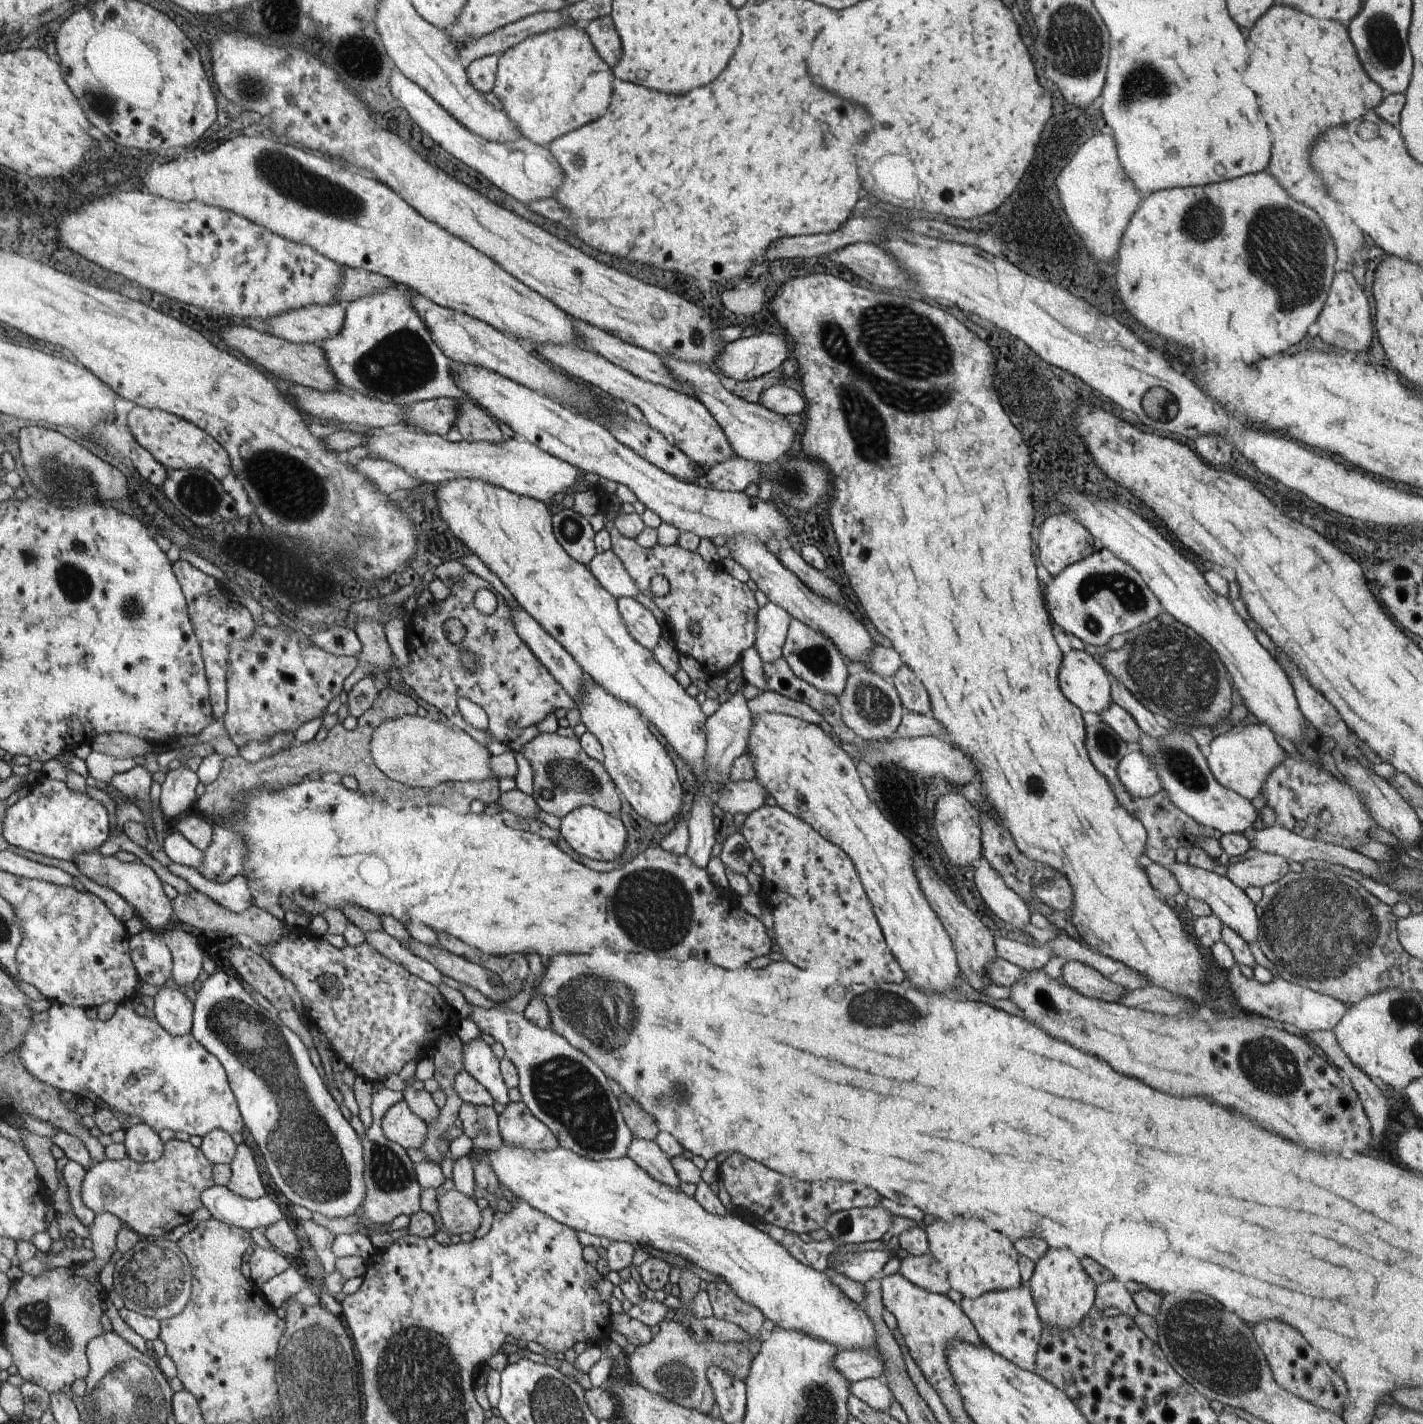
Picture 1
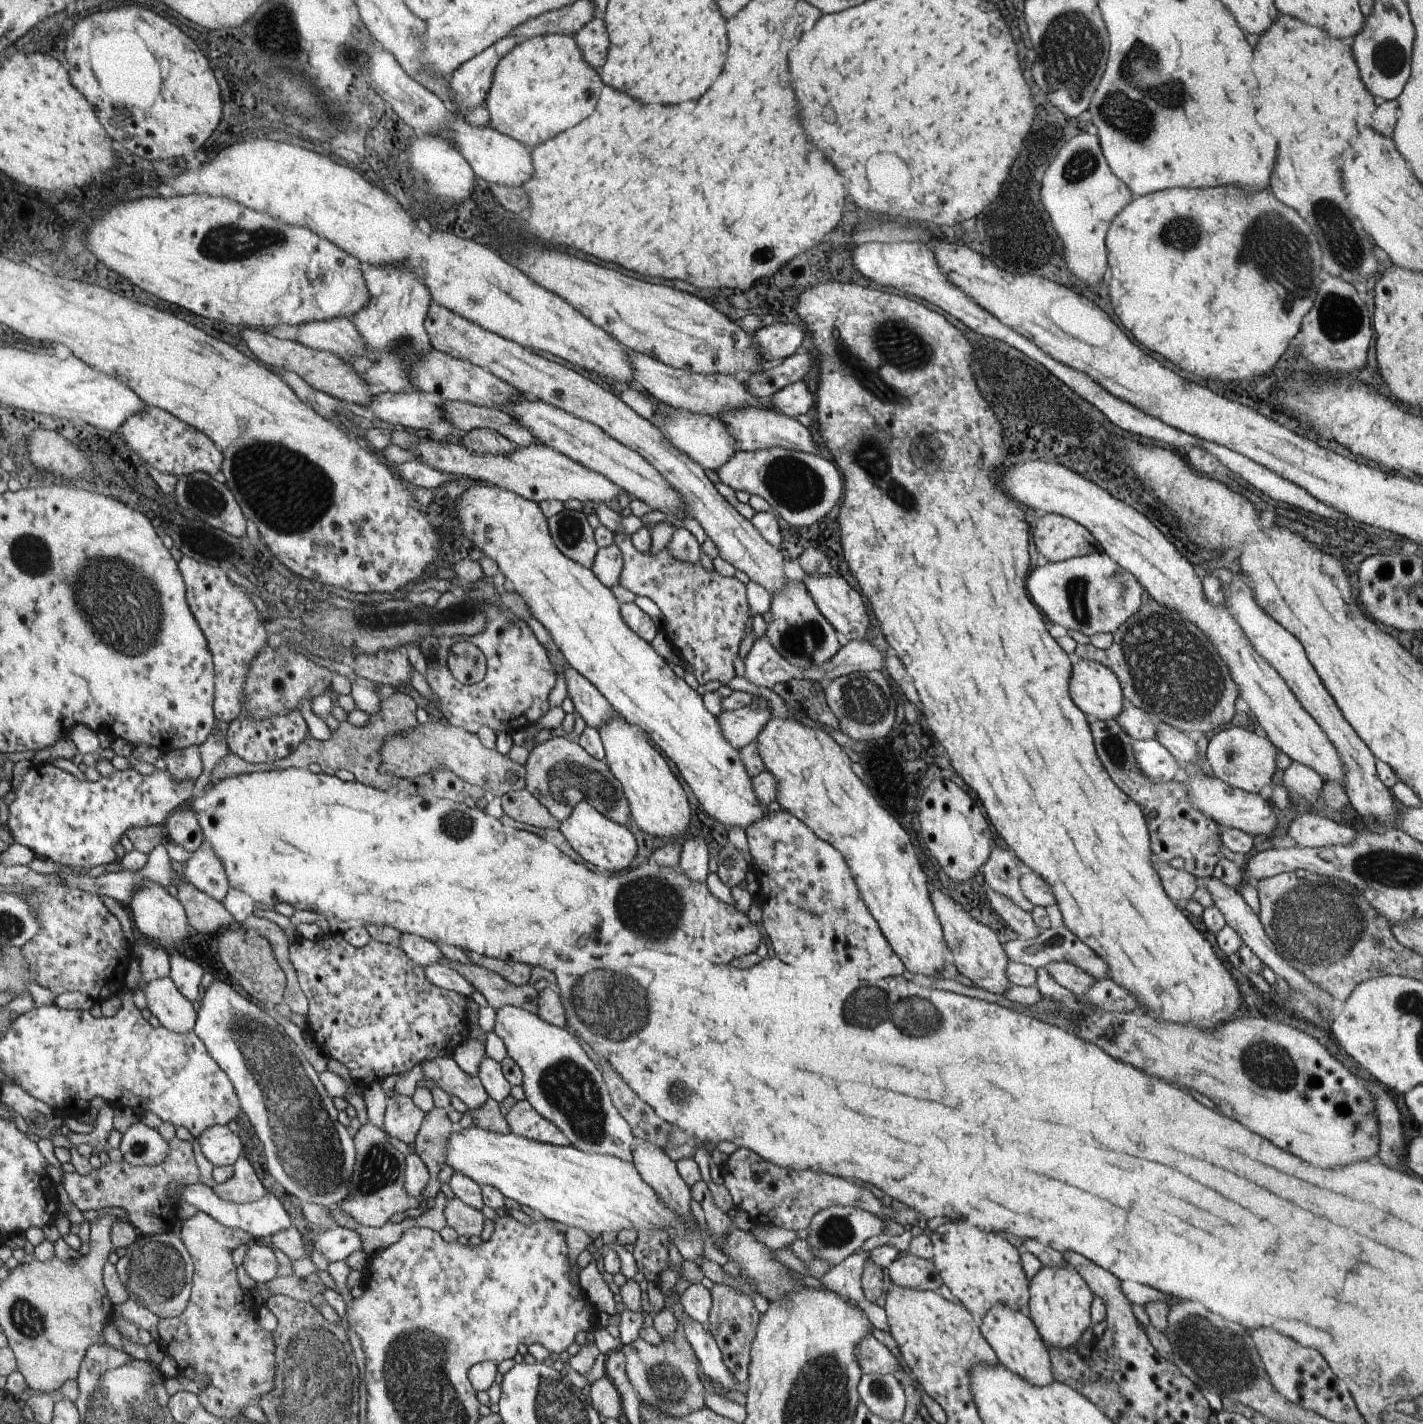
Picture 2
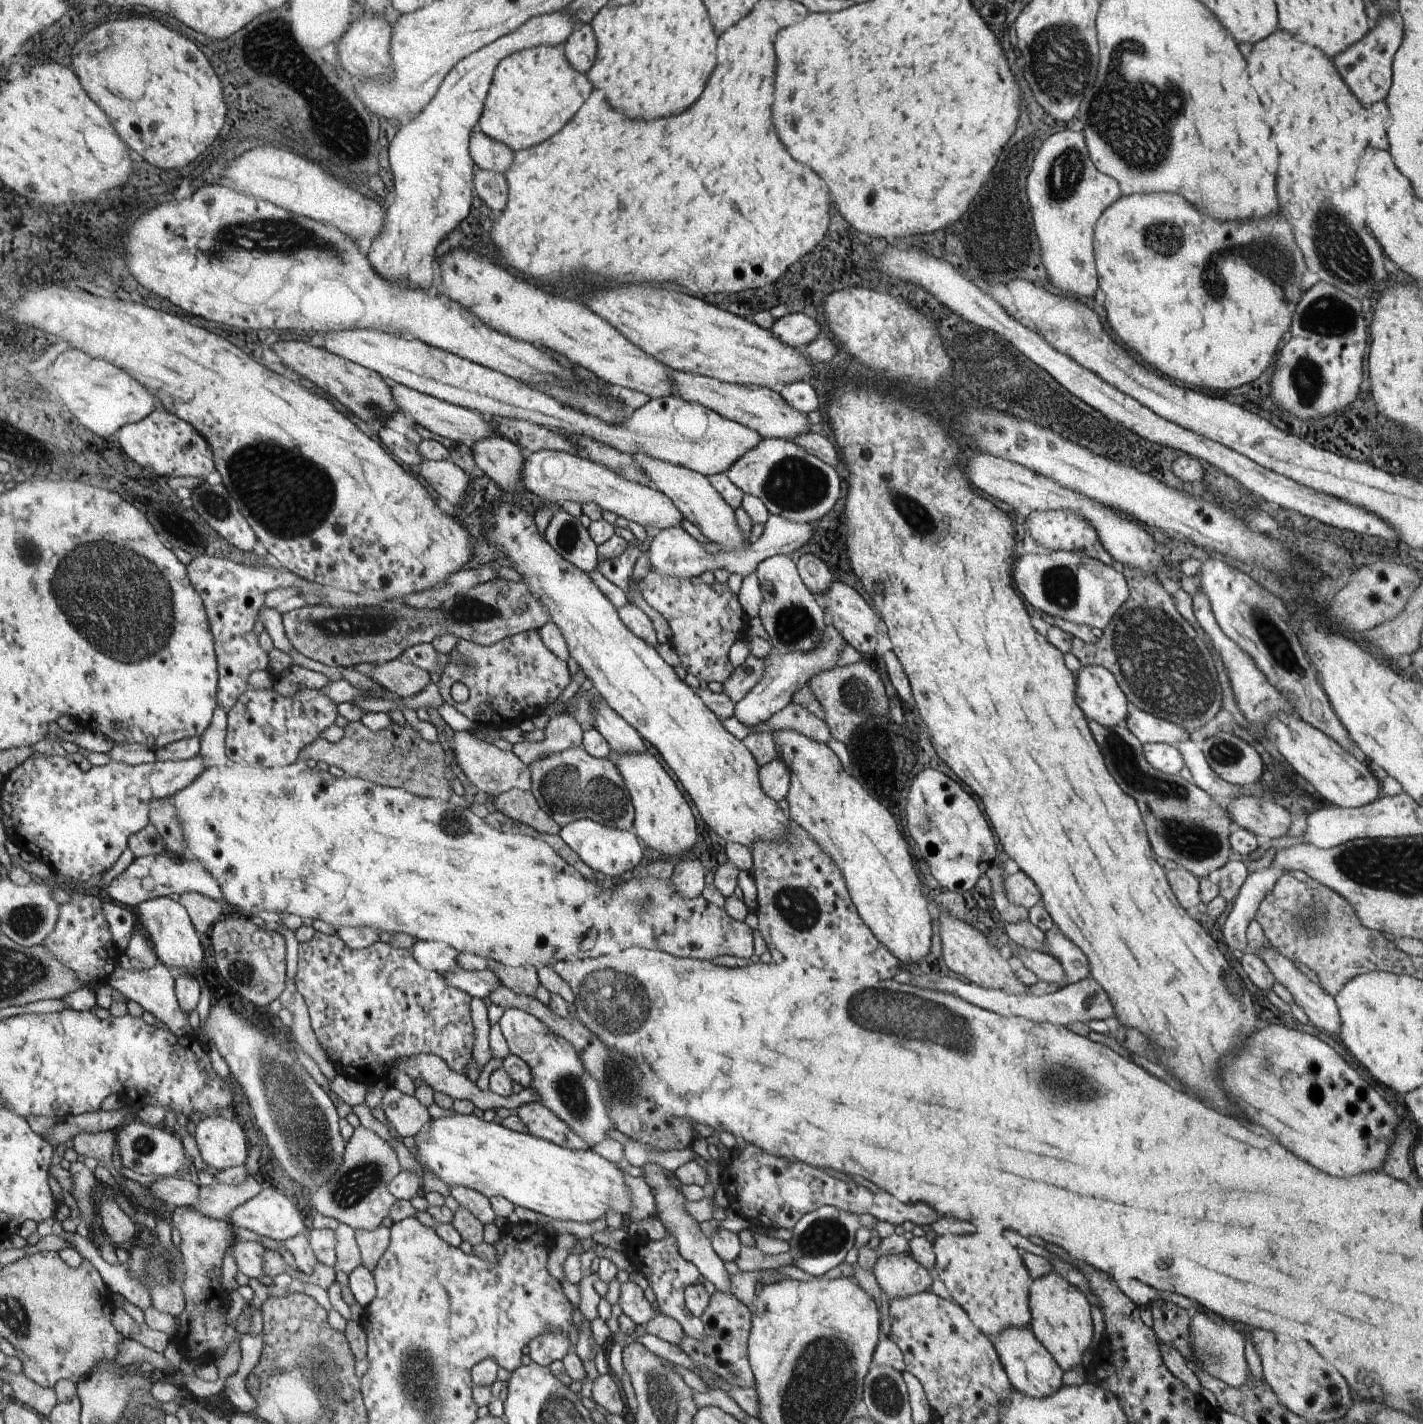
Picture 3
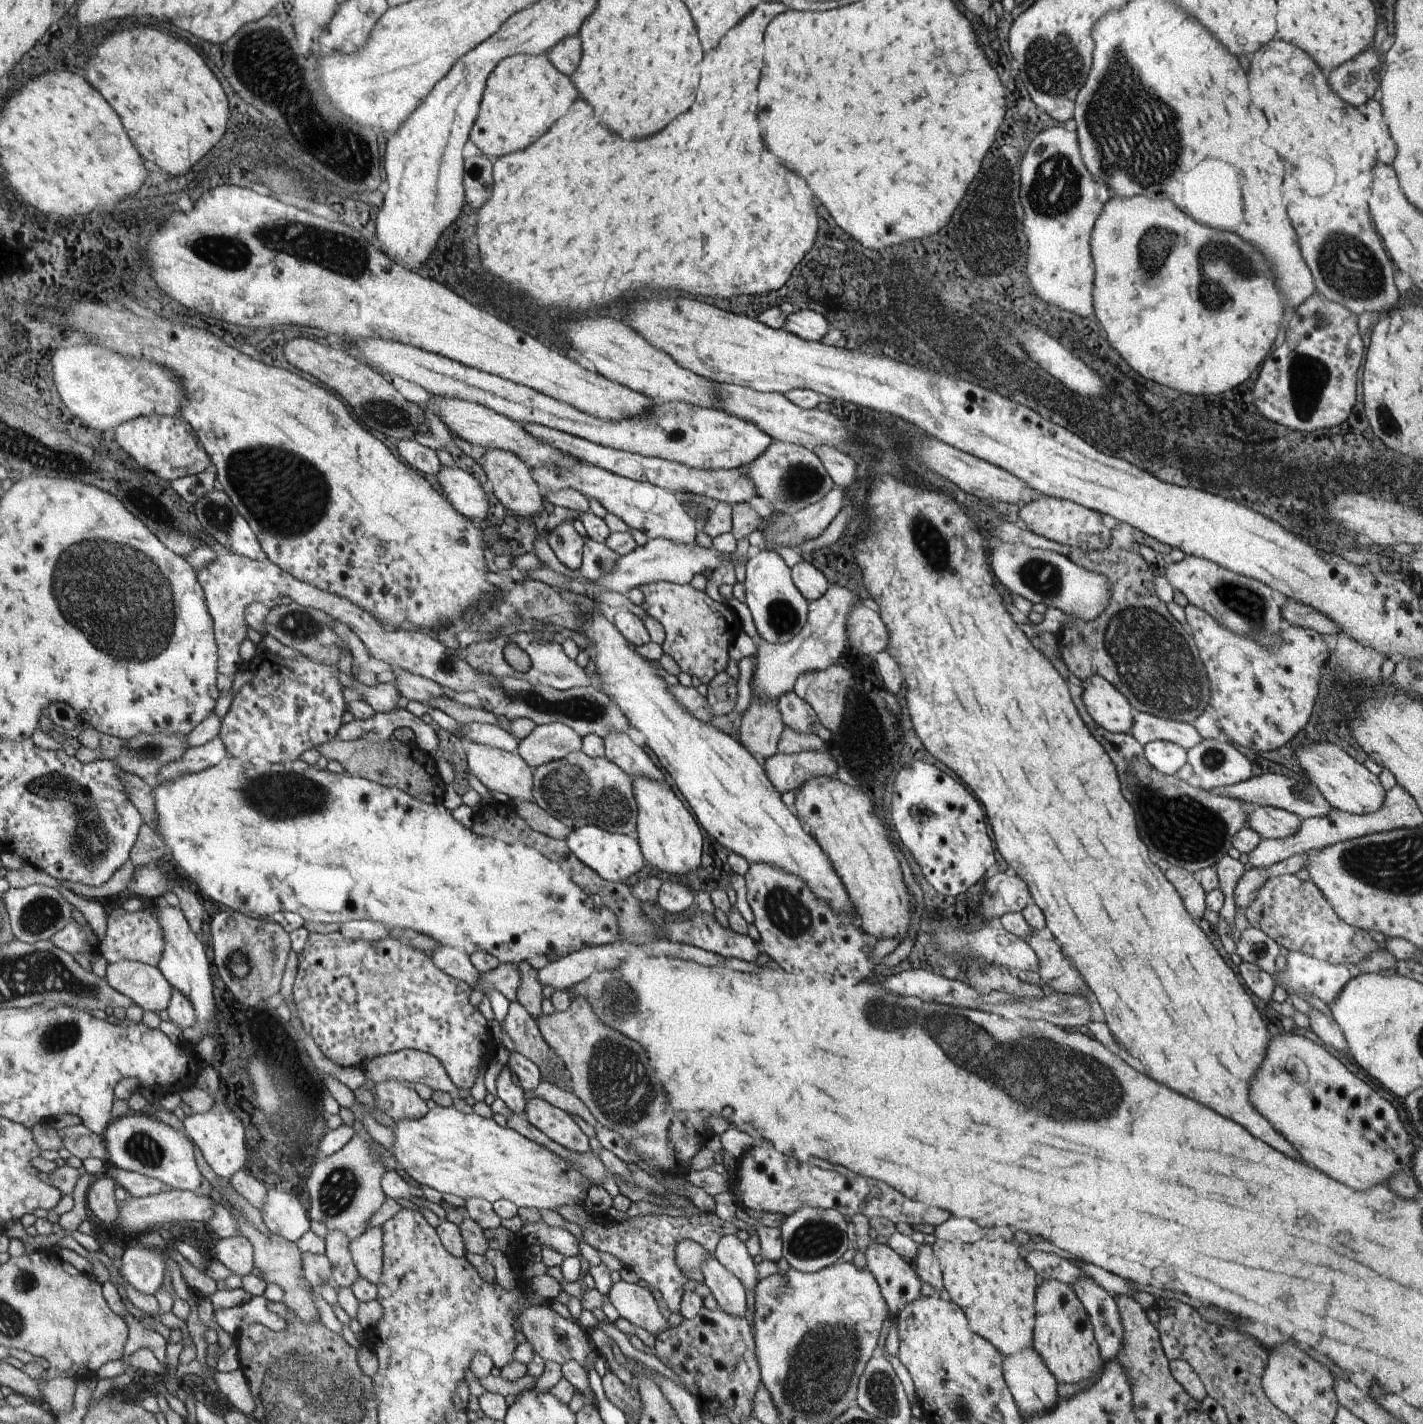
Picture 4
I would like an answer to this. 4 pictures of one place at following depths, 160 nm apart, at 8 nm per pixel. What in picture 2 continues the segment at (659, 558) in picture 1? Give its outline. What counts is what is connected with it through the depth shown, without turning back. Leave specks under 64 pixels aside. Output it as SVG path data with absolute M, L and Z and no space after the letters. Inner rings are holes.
M615 534L614 542L623 557L619 585L628 592L652 600L664 615L663 631L678 650L680 656L694 668L694 676L700 685L718 680L726 685L735 678L734 660L739 647L748 634L750 606L745 585L738 578L728 578L715 570L708 572L701 562L688 564L672 558L669 550L658 554L639 552L632 536Z

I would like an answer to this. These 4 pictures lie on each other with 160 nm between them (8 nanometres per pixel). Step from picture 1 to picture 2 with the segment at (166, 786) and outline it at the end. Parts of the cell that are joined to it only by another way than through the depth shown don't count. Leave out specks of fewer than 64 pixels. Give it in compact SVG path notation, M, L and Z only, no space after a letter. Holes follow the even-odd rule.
M188 746L164 753L160 765L179 780L194 780L202 774L202 762L198 746Z

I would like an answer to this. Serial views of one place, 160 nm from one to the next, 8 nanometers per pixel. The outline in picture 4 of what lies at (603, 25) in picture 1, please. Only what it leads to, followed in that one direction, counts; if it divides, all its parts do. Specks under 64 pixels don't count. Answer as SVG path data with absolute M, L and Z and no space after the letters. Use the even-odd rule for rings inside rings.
M578 35L564 38L547 51L548 59L559 71L570 77L583 59L582 40Z

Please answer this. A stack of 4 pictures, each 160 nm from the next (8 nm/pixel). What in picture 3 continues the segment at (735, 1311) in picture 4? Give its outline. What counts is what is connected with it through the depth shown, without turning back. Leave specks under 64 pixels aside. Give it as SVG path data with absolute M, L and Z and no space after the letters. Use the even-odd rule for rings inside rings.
M647 1162L643 1167L643 1177L651 1188L651 1192L655 1198L655 1205L657 1206L657 1216L662 1221L666 1230L670 1230L676 1238L676 1246L678 1246L678 1253L691 1264L694 1264L700 1275L710 1281L718 1292L726 1292L732 1294L732 1282L730 1282L730 1275L724 1268L725 1263L716 1254L714 1248L711 1246L711 1240L704 1235L700 1230L700 1223L687 1211L686 1197L680 1191L680 1187L672 1182L675 1173L665 1169L663 1166L653 1162Z

